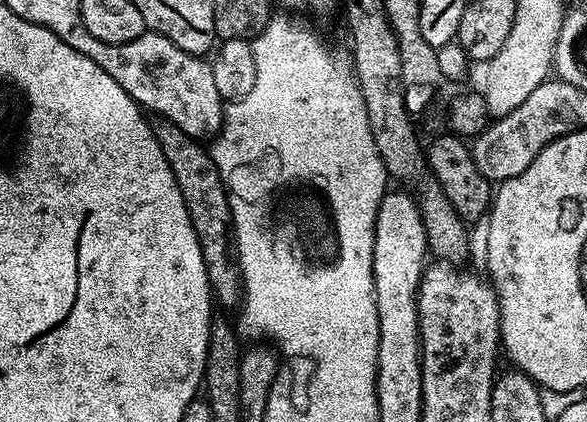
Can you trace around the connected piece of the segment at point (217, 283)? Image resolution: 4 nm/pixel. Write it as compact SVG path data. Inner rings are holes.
M159 120L154 123L153 129L157 144L161 144L161 152L165 152L165 160L169 160L177 188L181 188L185 208L197 232L214 301L218 305L220 302L223 306L238 307L243 300L243 274L239 270L235 248L235 221L217 164L213 164L208 147L202 141L181 132L181 128L173 123Z

